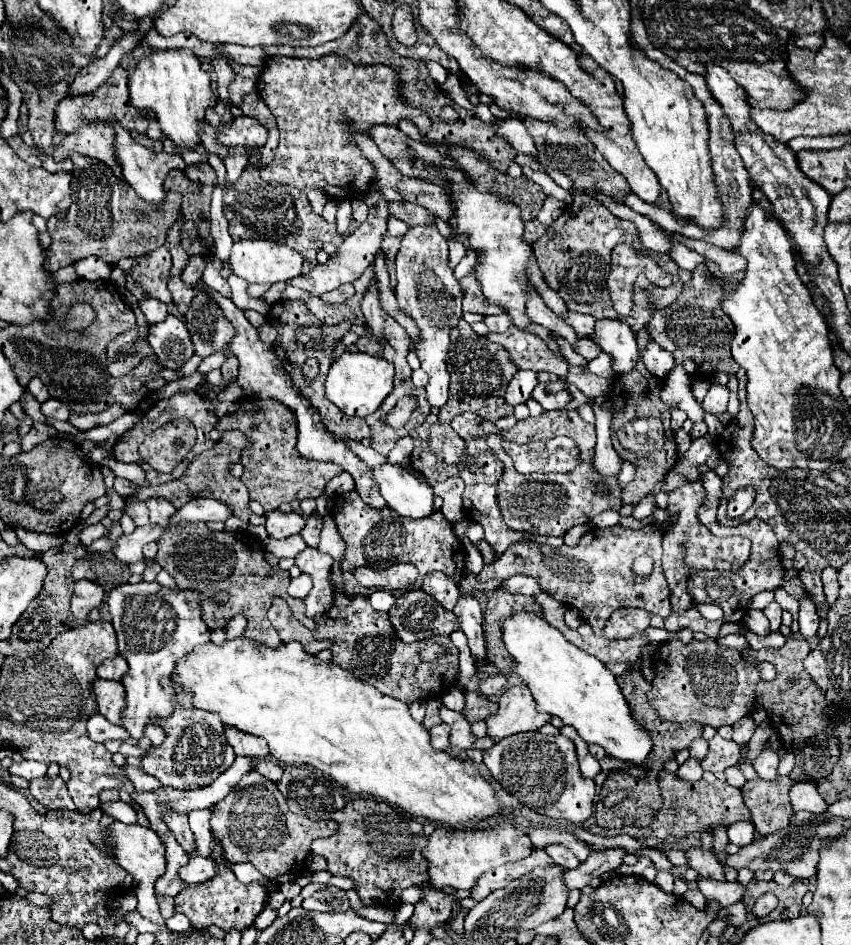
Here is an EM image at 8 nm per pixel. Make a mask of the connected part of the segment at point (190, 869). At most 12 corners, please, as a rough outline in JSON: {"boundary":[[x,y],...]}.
{"boundary":[[193,856],[181,870],[185,884],[203,884],[217,876],[211,858]]}

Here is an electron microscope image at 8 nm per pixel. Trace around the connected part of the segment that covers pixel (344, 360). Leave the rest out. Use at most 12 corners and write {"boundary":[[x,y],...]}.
{"boundary":[[361,352],[329,368],[325,396],[365,418],[393,390],[391,362]]}

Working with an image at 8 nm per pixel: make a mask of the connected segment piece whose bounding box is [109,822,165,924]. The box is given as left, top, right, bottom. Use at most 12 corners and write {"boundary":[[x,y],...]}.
{"boundary":[[113,822],[115,862],[133,876],[137,912],[165,924],[153,894],[165,874],[159,836]]}

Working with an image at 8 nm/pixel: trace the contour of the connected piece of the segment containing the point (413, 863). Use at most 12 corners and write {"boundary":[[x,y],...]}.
{"boundary":[[357,798],[313,840],[365,906],[429,882],[423,824]]}

